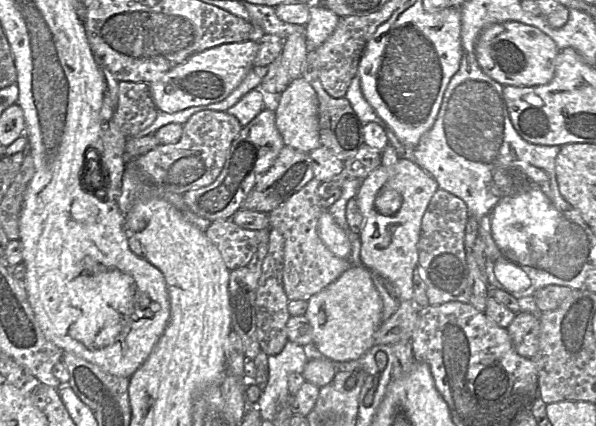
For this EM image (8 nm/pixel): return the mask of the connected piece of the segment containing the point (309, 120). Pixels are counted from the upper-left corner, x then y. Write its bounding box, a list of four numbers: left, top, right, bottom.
[276,76,321,153]

